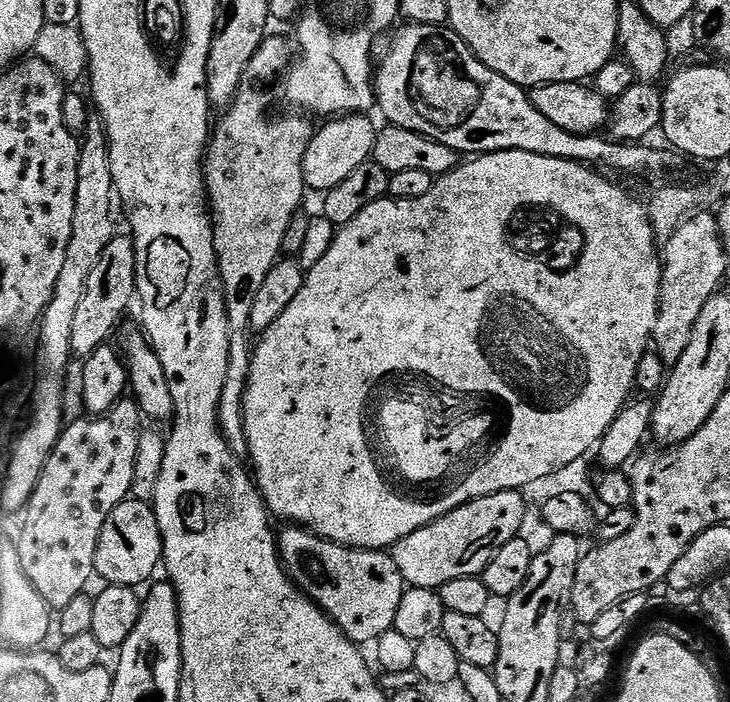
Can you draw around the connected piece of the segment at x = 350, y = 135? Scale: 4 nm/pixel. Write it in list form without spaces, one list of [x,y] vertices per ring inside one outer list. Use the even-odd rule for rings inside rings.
[[[345,114],[327,121],[325,128],[315,129],[310,146],[306,150],[306,158],[302,162],[304,183],[317,194],[329,192],[338,182],[346,182],[358,166],[369,163],[372,159],[377,125],[372,125],[373,117],[368,114]]]

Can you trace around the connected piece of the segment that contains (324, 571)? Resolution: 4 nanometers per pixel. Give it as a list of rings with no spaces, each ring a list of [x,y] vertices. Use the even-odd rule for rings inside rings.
[[[288,526],[278,536],[280,562],[293,584],[310,597],[325,614],[343,630],[357,646],[371,645],[382,634],[394,628],[394,614],[398,614],[398,602],[402,602],[405,590],[402,574],[394,566],[394,558],[387,551],[374,548],[347,548],[309,532],[307,528]]]

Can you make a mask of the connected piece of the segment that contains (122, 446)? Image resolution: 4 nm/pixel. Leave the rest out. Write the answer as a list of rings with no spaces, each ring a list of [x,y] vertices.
[[[135,399],[119,400],[104,415],[84,419],[88,420],[76,420],[73,424],[71,421],[60,433],[23,513],[25,516],[24,525],[20,528],[20,540],[15,541],[26,578],[30,578],[34,590],[38,590],[52,610],[65,608],[74,598],[85,595],[87,588],[84,587],[94,580],[96,571],[94,554],[98,546],[98,534],[102,534],[102,526],[106,518],[110,518],[110,510],[129,499],[136,477],[136,441],[142,413]]]

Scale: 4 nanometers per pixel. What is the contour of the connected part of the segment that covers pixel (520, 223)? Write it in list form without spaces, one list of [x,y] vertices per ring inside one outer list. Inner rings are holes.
[[[520,204],[520,208],[512,208],[512,216],[504,220],[504,245],[516,260],[524,260],[524,264],[540,264],[544,272],[552,272],[552,276],[572,276],[580,264],[584,264],[584,255],[588,252],[588,232],[580,228],[580,223],[571,220],[557,204]]]

